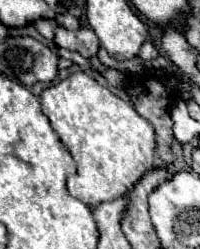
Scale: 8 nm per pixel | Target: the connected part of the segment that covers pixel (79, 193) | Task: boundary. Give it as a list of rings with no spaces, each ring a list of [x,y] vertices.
[[[83,71],[73,73],[71,77],[47,87],[41,93],[41,107],[51,127],[61,137],[63,145],[67,145],[69,155],[73,155],[73,167],[67,171],[67,190],[75,199],[85,203],[87,207],[97,207],[99,203],[113,201],[121,195],[127,195],[133,185],[155,165],[155,129],[153,125],[141,117],[127,101],[113,95],[107,87],[99,85],[93,77]]]

